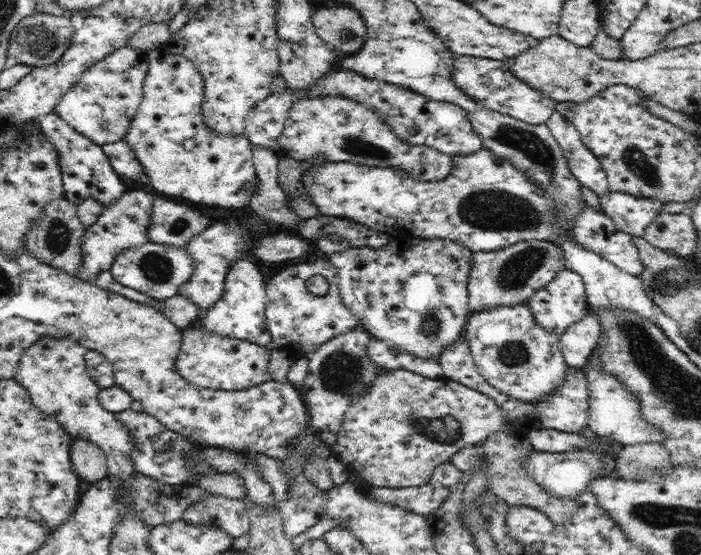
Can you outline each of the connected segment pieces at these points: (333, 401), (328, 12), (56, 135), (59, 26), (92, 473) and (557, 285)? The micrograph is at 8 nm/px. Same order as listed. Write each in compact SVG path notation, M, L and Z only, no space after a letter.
M360 324L342 336L331 338L308 357L308 376L299 392L308 411L309 426L326 446L334 446L338 442L340 426L348 406L368 392L368 386L386 371L366 353L371 337Z
M336 4L316 10L311 21L318 36L334 51L355 54L363 45L366 25L362 15L350 6Z
M54 112L44 115L38 120L41 133L55 147L58 153L59 165L62 169L62 179L65 197L74 204L86 198L95 198L100 204L110 204L116 198L127 192L126 184L98 145L86 137L76 133L60 116Z
M34 12L23 18L8 38L8 56L14 56L19 63L33 67L55 64L66 52L75 29L70 24L71 14L55 16L50 13Z
M75 439L70 446L70 462L82 480L94 483L107 476L104 451L86 439Z
M565 268L556 274L552 282L548 282L544 288L535 292L526 304L532 309L532 315L540 327L545 331L561 335L566 332L566 328L570 328L570 324L578 322L586 314L586 304L589 302L582 277L577 272Z

